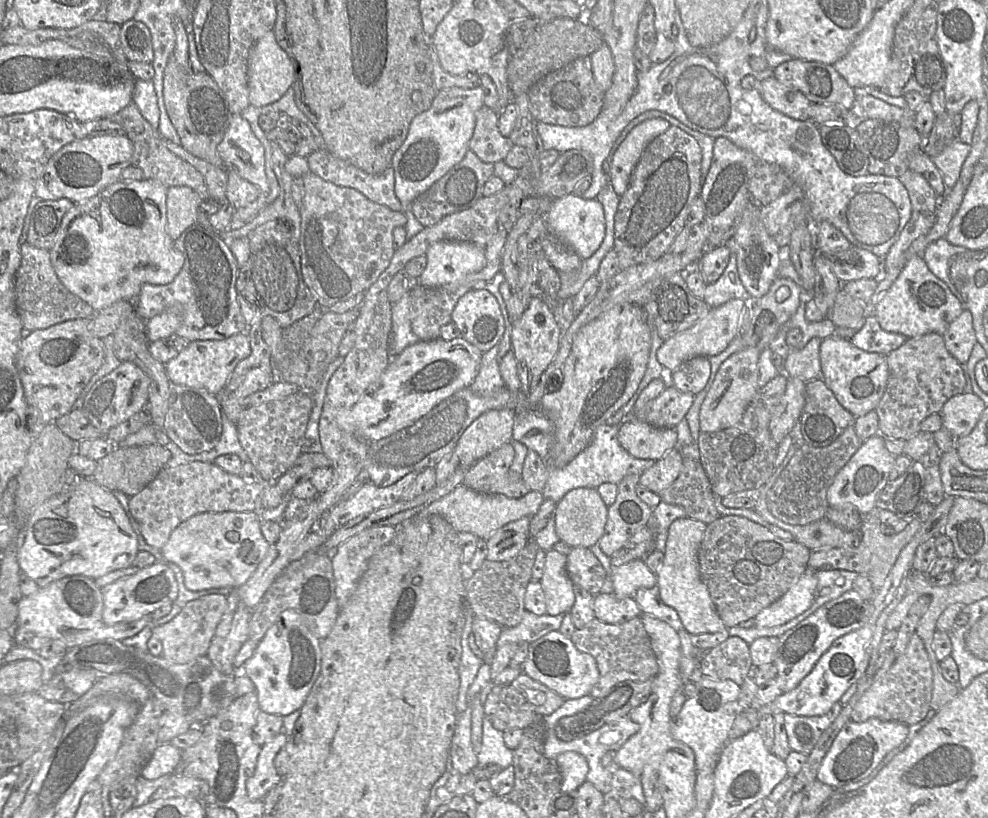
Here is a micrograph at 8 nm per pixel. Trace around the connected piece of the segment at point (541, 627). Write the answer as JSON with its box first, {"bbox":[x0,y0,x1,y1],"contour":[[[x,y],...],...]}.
{"bbox":[497,610,565,647],"contour":[[[525,610],[517,626],[502,627],[497,647],[508,643],[527,642],[530,644],[551,631],[558,631],[564,616],[565,614],[536,615]]]}

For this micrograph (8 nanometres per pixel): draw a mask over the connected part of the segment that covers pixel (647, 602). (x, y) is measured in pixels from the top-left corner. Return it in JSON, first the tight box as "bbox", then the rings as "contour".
{"bbox":[633,584,683,631],"contour":[[[657,584],[649,589],[637,590],[633,598],[639,605],[643,614],[654,616],[670,625],[675,631],[683,629],[683,624],[678,613],[661,601]]]}

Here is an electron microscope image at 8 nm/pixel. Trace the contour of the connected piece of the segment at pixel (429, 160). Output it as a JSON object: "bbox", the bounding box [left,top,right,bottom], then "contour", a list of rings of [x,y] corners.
{"bbox":[392,87,484,209],"contour":[[[451,87],[439,90],[428,110],[416,115],[403,144],[392,157],[395,194],[406,209],[419,195],[458,164],[469,150],[476,113],[484,106],[481,87]]]}

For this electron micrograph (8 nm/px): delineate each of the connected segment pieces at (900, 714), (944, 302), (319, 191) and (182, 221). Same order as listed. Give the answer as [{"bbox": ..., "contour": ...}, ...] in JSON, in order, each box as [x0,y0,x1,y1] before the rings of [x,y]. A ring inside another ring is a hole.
[{"bbox":[851,634,933,726],"contour":[[[914,634],[900,656],[886,672],[878,670],[873,676],[872,684],[855,705],[851,721],[865,722],[870,718],[883,721],[895,721],[908,726],[924,719],[930,708],[933,689],[931,663],[922,639]]]},{"bbox":[873,254,963,338],"contour":[[[921,254],[908,259],[896,280],[875,306],[873,313],[883,330],[911,338],[931,332],[943,335],[963,310],[960,301],[930,271]]]},{"bbox":[299,171,405,309],"contour":[[[308,171],[302,176],[304,196],[300,206],[301,224],[299,250],[303,279],[316,299],[317,305],[329,309],[337,302],[347,300],[360,292],[366,292],[389,266],[396,247],[393,230],[405,226],[403,211],[393,211],[373,202],[358,190],[338,186]]]},{"bbox":[167,186,204,240],"contour":[[[172,186],[167,195],[167,232],[177,240],[190,226],[197,222],[198,212],[204,200],[188,186]]]}]

